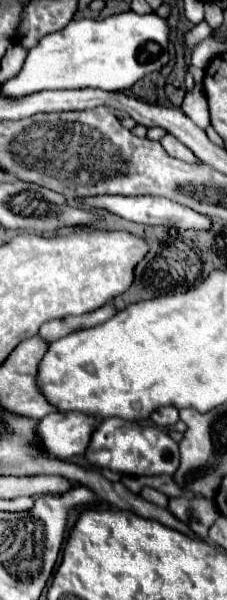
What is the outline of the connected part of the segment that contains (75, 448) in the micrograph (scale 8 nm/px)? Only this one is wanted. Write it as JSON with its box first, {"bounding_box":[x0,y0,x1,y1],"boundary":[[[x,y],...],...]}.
{"bounding_box":[34,413,96,461],"boundary":[[[50,413],[34,429],[36,443],[48,457],[68,461],[84,453],[94,425],[96,421],[80,417],[80,413]]]}

